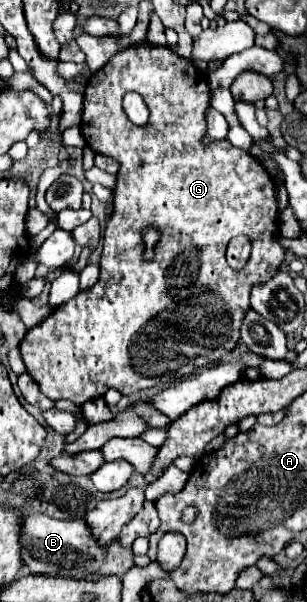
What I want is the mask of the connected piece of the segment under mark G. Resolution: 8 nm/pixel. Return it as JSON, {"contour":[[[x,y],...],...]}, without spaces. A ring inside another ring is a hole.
{"contour":[[[149,42],[143,44],[133,44],[125,50],[119,50],[99,72],[95,72],[85,88],[83,94],[83,120],[81,120],[81,134],[87,140],[87,146],[93,148],[93,152],[111,156],[119,162],[119,172],[117,172],[117,186],[113,190],[113,214],[107,220],[105,232],[103,232],[103,254],[101,254],[101,276],[99,282],[87,290],[83,290],[81,294],[77,294],[73,300],[61,304],[61,308],[55,308],[41,324],[37,324],[35,328],[27,330],[23,342],[19,344],[23,362],[27,372],[33,376],[33,380],[39,384],[39,390],[51,398],[51,400],[71,400],[73,404],[81,406],[87,400],[93,398],[101,398],[109,388],[117,388],[121,394],[131,396],[143,388],[165,388],[165,386],[173,386],[177,380],[181,380],[185,374],[215,364],[217,360],[221,360],[225,354],[233,352],[233,348],[237,346],[239,340],[239,328],[241,328],[241,320],[245,318],[245,312],[249,312],[249,294],[253,284],[265,284],[263,280],[269,280],[269,276],[273,276],[273,272],[277,272],[277,268],[283,266],[285,262],[285,246],[279,242],[277,234],[279,234],[279,208],[277,208],[277,188],[275,182],[271,178],[271,174],[263,168],[263,164],[253,158],[249,152],[245,152],[243,148],[233,146],[227,138],[223,140],[215,140],[205,144],[203,138],[207,134],[207,110],[209,110],[209,100],[211,100],[211,88],[209,82],[205,80],[205,72],[201,68],[197,68],[191,60],[177,56],[173,50],[165,48],[165,46],[153,46]],[[127,92],[137,92],[143,96],[151,116],[149,122],[145,126],[135,126],[127,114],[123,112],[123,96]],[[145,226],[157,226],[161,230],[161,240],[155,244],[155,258],[153,260],[143,260],[143,252],[145,252],[145,244],[141,240],[141,230]],[[237,234],[247,234],[253,242],[251,248],[251,256],[245,264],[245,268],[241,270],[233,270],[227,260],[225,260],[225,250],[227,244],[233,236]]]}

